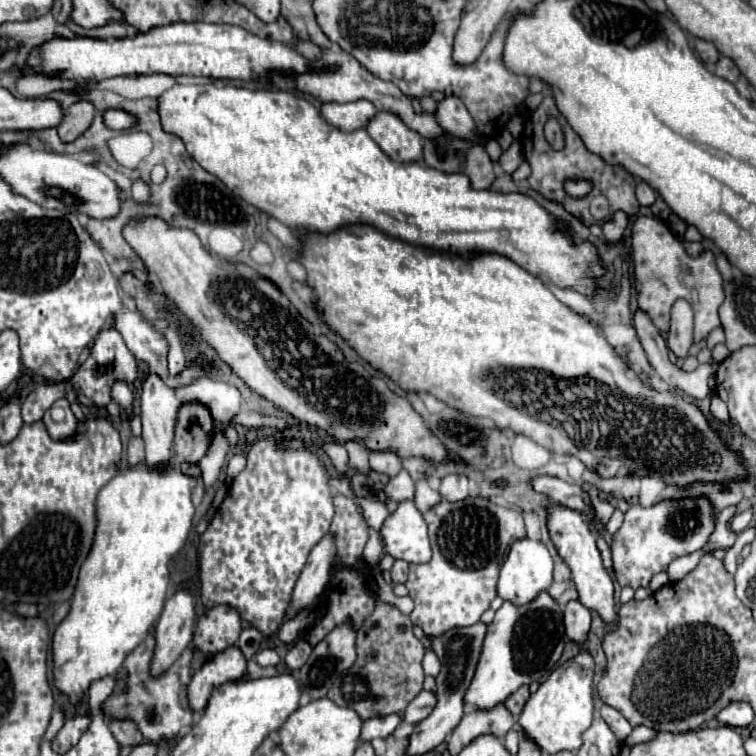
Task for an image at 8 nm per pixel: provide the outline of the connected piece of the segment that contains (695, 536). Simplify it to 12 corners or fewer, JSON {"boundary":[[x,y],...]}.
{"boundary":[[704,496],[634,504],[610,546],[620,586],[648,586],[708,542]]}

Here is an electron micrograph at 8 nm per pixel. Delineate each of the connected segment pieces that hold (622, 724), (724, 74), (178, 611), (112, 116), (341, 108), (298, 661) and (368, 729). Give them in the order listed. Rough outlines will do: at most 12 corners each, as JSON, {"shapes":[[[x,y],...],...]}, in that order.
{"shapes":[[[604,704],[600,716],[620,742],[632,726],[616,708]],[[730,58],[716,62],[716,76],[736,82],[740,70]],[[180,588],[156,626],[152,674],[192,642],[196,604]],[[108,108],[102,120],[110,130],[130,130],[138,118],[122,108]],[[368,100],[322,104],[324,120],[344,132],[364,128],[378,110]],[[300,638],[286,654],[286,664],[298,670],[312,646]],[[398,714],[364,720],[360,740],[388,738]]]}

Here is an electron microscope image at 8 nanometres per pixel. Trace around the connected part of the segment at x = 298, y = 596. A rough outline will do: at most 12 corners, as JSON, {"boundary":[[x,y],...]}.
{"boundary":[[328,532],[310,552],[292,592],[292,610],[308,608],[326,588],[334,564]]}

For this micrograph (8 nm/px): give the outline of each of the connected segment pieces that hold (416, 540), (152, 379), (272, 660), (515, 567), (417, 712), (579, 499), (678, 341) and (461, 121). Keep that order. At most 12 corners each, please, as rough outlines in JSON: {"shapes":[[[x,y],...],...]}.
{"shapes":[[[410,500],[380,528],[384,552],[416,564],[432,558],[426,522]],[[158,374],[142,384],[148,466],[172,458],[180,400]],[[260,650],[254,658],[262,666],[280,662],[274,650]],[[516,540],[500,568],[498,596],[520,606],[552,584],[542,542]],[[422,690],[408,702],[402,722],[418,724],[436,704],[434,692]],[[536,476],[534,492],[560,506],[588,512],[590,498],[578,484]],[[676,300],[668,348],[686,358],[692,346],[692,306]],[[456,96],[436,104],[436,122],[456,138],[478,140]]]}

